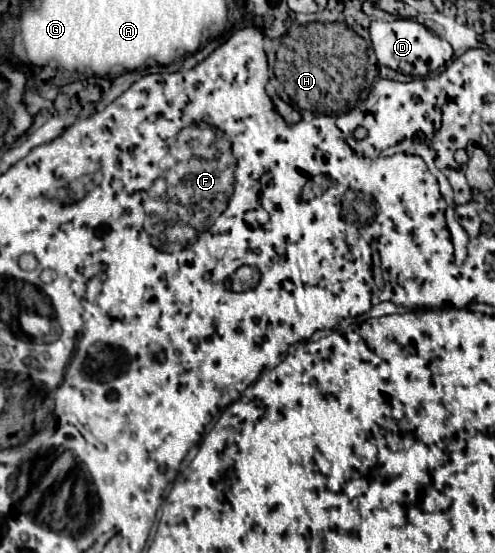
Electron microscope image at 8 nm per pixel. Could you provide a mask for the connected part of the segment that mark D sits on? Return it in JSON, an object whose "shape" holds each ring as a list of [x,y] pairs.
{"shape":[[[413,19],[373,21],[369,27],[369,33],[373,35],[373,51],[375,51],[377,61],[403,75],[425,77],[431,71],[443,67],[453,57],[453,49],[447,39],[435,35],[431,29],[427,29],[425,25],[421,25]]]}

